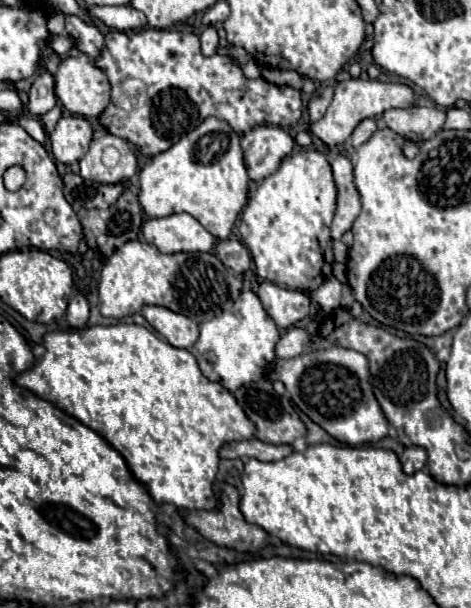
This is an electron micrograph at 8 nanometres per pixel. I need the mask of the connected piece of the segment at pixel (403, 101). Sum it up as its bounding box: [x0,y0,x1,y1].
[309,79,417,147]

